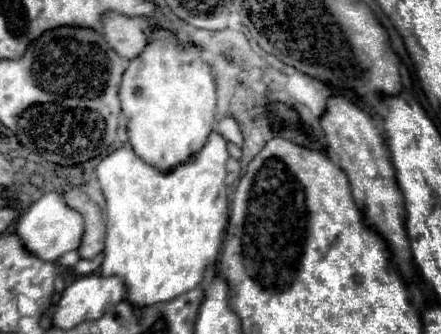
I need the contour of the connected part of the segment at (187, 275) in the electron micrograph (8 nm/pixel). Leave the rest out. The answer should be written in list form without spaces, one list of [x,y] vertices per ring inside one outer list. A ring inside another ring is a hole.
[[[212,132],[198,152],[166,174],[138,158],[130,144],[124,144],[102,156],[96,168],[98,184],[106,198],[106,262],[102,262],[102,274],[122,276],[128,286],[126,298],[134,300],[134,304],[174,300],[174,296],[180,296],[202,284],[204,272],[216,262],[228,224],[226,160],[230,154],[226,144],[228,142],[222,134]]]

